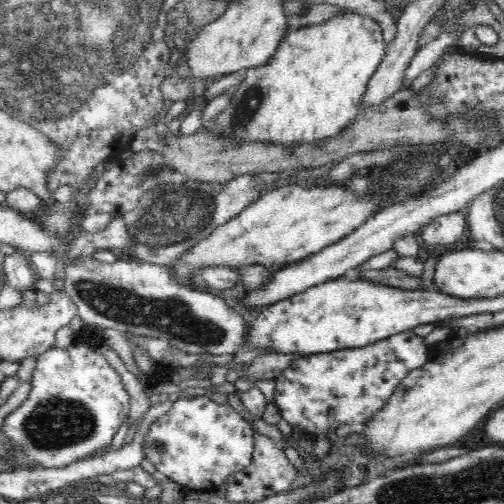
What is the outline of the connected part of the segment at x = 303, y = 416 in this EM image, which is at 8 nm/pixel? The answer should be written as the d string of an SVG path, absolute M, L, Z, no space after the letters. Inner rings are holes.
M412 329L396 333L384 340L367 344L362 348L344 348L324 354L296 356L289 366L275 378L274 402L278 406L283 420L292 425L298 425L311 439L317 435L327 436L329 431L335 431L342 425L348 424L353 429L362 428L370 417L378 414L390 396L396 392L400 381L414 369L419 369L427 362L429 346L424 343L424 337L418 336Z

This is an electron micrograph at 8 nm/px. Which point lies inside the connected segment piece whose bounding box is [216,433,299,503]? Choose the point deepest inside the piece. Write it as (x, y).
(269, 473)

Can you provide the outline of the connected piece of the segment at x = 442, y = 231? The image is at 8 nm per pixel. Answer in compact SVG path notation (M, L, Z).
M458 211L436 217L422 229L420 238L430 247L457 242L463 238L462 231L467 229L465 215L465 212Z

